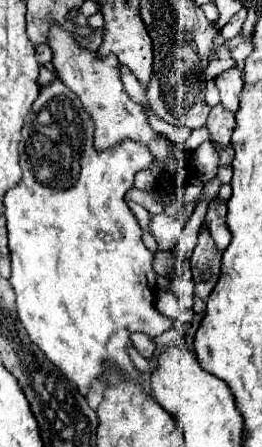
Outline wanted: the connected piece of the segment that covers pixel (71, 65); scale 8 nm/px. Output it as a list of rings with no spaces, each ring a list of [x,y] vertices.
[[[51,29],[51,41],[49,47],[53,51],[53,67],[57,77],[63,85],[67,85],[83,103],[83,109],[91,115],[95,125],[95,149],[105,151],[113,149],[125,139],[137,141],[141,145],[149,145],[149,141],[159,139],[159,133],[151,129],[143,105],[135,103],[123,83],[121,83],[121,71],[117,57],[107,57],[105,61],[97,61],[97,53],[89,53],[77,47],[71,33],[65,29]]]

